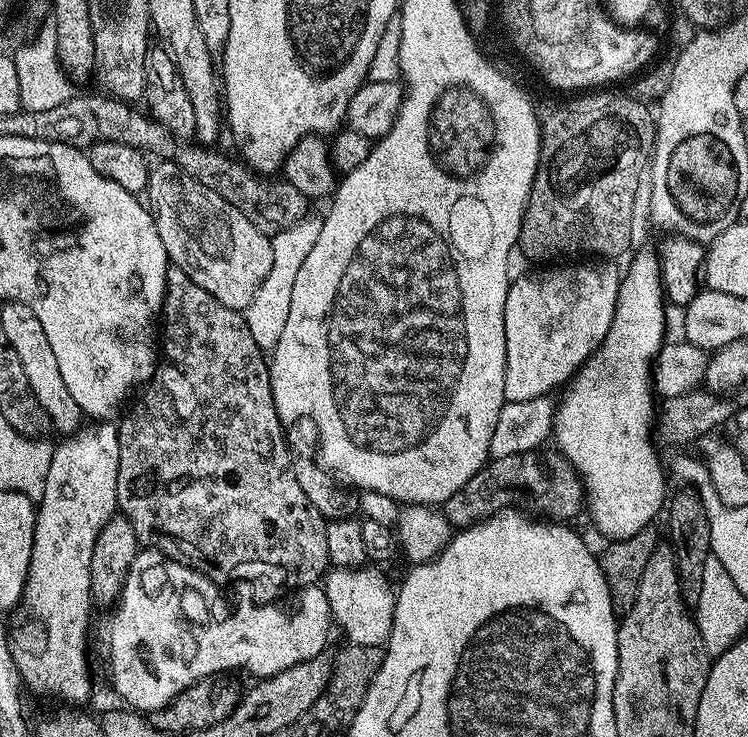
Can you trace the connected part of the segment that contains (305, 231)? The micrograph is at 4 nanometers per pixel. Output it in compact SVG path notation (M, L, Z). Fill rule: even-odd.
M309 214L303 220L294 222L294 226L271 237L273 261L270 274L266 275L266 280L254 294L248 308L243 309L246 326L250 326L250 334L260 348L271 350L278 346L278 338L282 338L286 318L290 315L290 294L294 291L295 280L298 279L298 269L302 267L302 262L306 262L314 242L318 242L318 234L322 234L323 225L324 221L319 215Z

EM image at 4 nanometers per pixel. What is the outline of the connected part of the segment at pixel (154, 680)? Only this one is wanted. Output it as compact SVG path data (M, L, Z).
M144 548L143 550L140 550L136 557L133 560L133 564L129 568L128 576L125 578L124 582L124 588L121 590L121 594L119 597L118 603L111 609L112 612L109 614L108 617L105 618L104 621L101 622L100 625L97 626L95 625L94 632L96 635L96 632L98 635L100 635L100 644L102 647L104 647L104 652L106 655L108 655L108 672L110 675L112 675L112 688L114 691L117 692L118 695L121 696L122 699L121 701L126 702L127 707L133 709L133 710L155 710L158 708L165 708L168 703L172 701L173 698L175 698L182 690L186 690L193 684L194 682L198 682L202 678L206 678L207 676L214 676L217 674L224 674L227 673L229 670L236 670L232 668L248 668L248 672L250 675L252 675L252 678L263 678L265 676L273 676L274 674L278 674L282 670L286 670L290 666L294 666L298 662L306 662L310 658L314 658L315 656L321 655L325 651L324 648L328 644L328 631L333 631L334 628L334 621L332 619L332 611L330 610L330 602L326 598L326 594L324 593L323 587L320 586L309 586L306 588L301 588L299 591L295 593L296 596L296 604L268 604L265 606L265 608L240 608L236 612L236 616L232 616L232 608L230 605L228 605L228 600L226 597L223 596L222 593L222 588L221 585L216 584L211 578L208 576L202 575L200 572L196 572L192 568L187 568L186 566L182 566L178 562L174 562L170 557L168 557L166 554L162 554L161 552L155 552L153 548Z

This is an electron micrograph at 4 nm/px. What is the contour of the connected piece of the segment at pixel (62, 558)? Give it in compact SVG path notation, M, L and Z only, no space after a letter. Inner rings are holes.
M92 422L87 426L81 426L75 432L65 435L64 440L59 445L53 447L50 458L50 470L46 470L46 486L42 490L42 498L38 501L36 508L36 525L32 535L32 553L30 554L30 566L28 567L28 577L24 583L24 592L20 596L19 607L24 608L24 613L20 616L20 621L14 623L10 628L10 643L13 660L16 669L20 672L21 681L28 684L36 692L41 692L44 696L57 696L60 702L68 706L80 706L80 703L92 692L92 680L88 677L88 632L90 636L90 624L88 628L88 610L94 606L91 595L90 584L90 560L93 557L94 544L98 539L98 534L102 528L117 511L116 507L116 487L118 486L118 428L112 422Z

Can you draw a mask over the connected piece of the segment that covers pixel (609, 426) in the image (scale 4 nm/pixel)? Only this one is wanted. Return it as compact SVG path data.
M655 255L644 256L633 262L629 266L628 272L623 273L618 290L618 302L614 310L614 320L610 322L610 330L606 338L600 344L600 350L595 352L587 362L584 363L583 369L590 374L579 375L573 379L573 382L564 390L564 397L558 400L554 408L554 419L552 421L552 436L556 440L555 447L559 453L573 465L580 481L584 486L584 495L586 497L586 512L592 515L592 524L601 532L602 535L608 536L609 541L628 540L634 534L641 532L643 528L649 527L653 523L652 519L660 512L666 504L664 498L664 468L660 465L660 460L656 457L657 445L654 443L654 404L652 408L652 396L654 397L654 361L660 354L661 348L664 347L665 328L667 326L667 314L665 312L666 297L664 295L664 283L660 280L660 262Z

